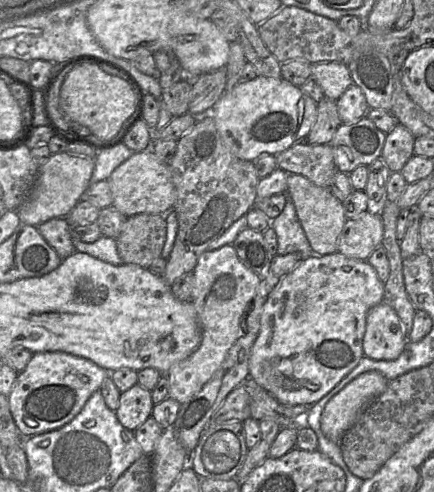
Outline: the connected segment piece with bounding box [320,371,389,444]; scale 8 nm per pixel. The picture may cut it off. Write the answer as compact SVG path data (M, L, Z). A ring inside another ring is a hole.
M377 371L359 375L326 404L321 415L321 430L331 441L338 443L356 423L365 406L380 396L388 380Z

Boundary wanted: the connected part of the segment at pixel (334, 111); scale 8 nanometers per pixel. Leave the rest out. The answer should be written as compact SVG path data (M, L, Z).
M324 97L317 103L317 117L306 141L310 144L328 144L342 123L336 100Z

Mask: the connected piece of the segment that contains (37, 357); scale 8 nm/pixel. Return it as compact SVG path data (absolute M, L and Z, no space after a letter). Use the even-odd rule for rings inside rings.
M65 352L34 353L7 396L17 428L24 437L61 428L82 410L108 376L111 374L107 370L86 358Z

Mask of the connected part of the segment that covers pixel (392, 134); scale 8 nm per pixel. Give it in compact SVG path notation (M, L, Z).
M397 123L387 133L381 153L381 159L390 171L400 172L406 162L414 155L416 137L401 123Z

